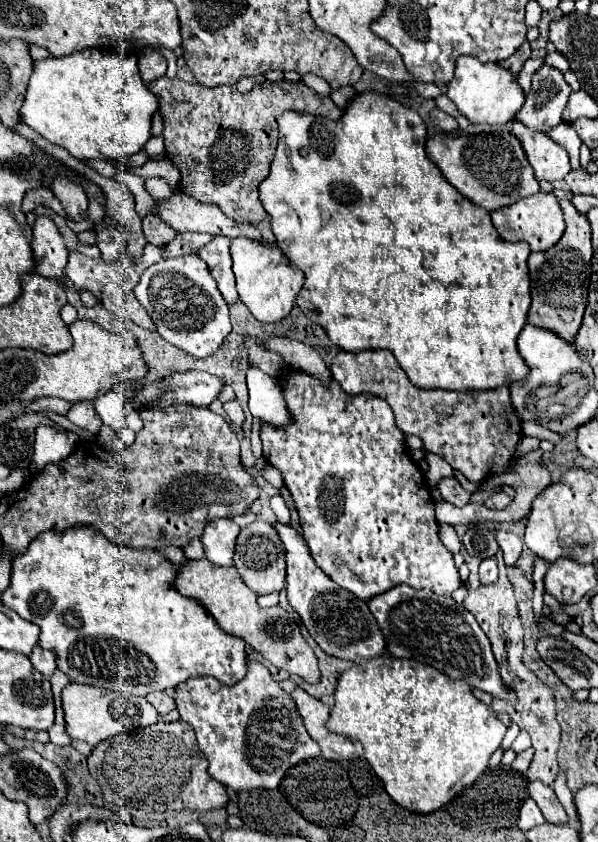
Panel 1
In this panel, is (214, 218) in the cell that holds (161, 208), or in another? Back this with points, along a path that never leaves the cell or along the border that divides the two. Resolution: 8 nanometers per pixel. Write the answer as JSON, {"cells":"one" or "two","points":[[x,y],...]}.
{"cells":"one","points":[[166,206]]}

